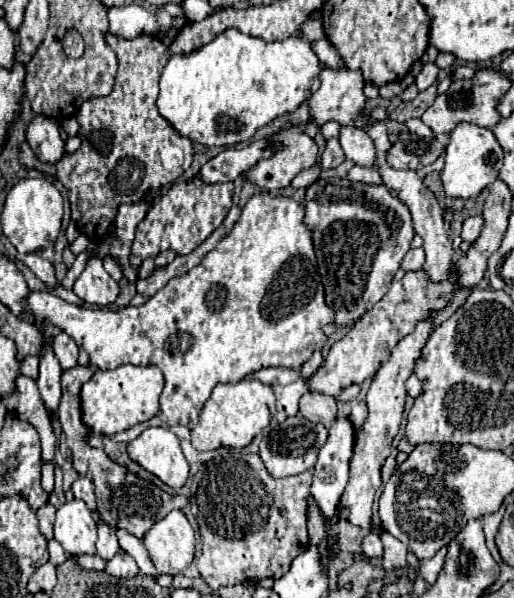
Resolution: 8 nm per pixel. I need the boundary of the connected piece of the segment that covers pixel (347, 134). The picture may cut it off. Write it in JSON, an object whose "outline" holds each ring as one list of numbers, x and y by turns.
{"outline":[[344,125,340,129,340,145,344,147,346,159,354,161,356,165,374,165,376,161,376,147,374,141,370,139,370,135,366,133,366,129,362,127,350,127]]}

